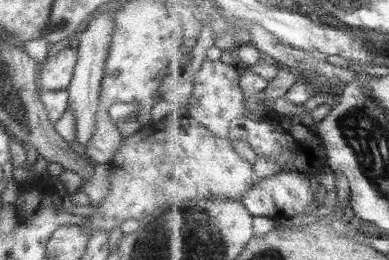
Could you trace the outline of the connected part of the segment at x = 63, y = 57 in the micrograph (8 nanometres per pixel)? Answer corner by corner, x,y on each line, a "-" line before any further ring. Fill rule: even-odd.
62,44
54,48
46,57
46,62
38,73
40,91
65,90
76,63
76,50

